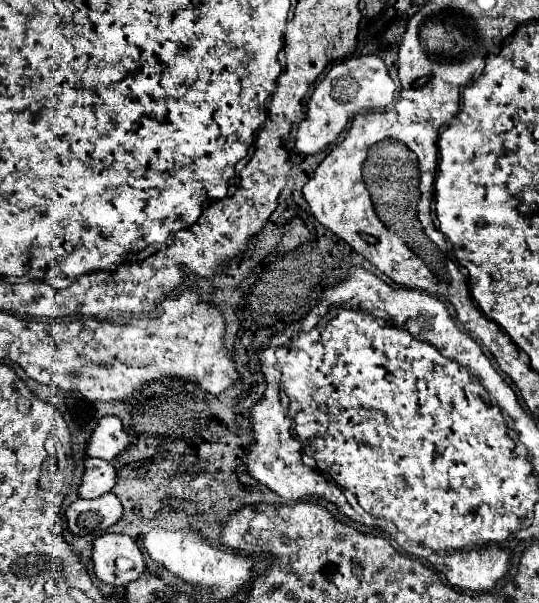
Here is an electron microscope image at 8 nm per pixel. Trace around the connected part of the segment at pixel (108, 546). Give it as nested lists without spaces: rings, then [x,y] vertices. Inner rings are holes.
[[[122,533],[100,535],[94,541],[92,561],[94,561],[96,577],[108,585],[128,585],[130,581],[138,579],[140,573],[144,573],[144,569],[146,569],[142,551],[128,535],[122,535]],[[120,557],[128,559],[132,563],[132,569],[118,571],[116,559],[120,559]]]

